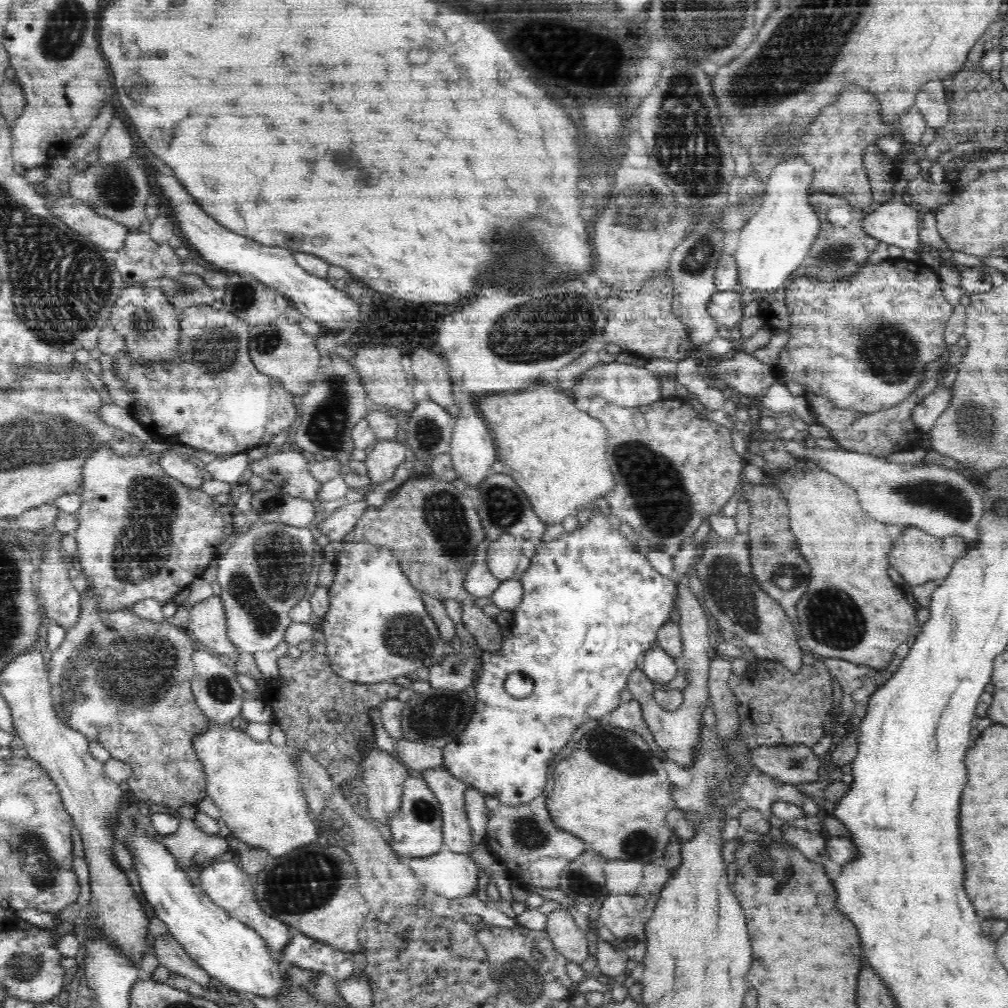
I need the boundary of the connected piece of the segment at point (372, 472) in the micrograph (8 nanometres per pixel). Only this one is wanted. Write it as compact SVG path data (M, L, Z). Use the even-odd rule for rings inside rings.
M399 439L396 441L378 440L362 458L366 462L370 481L375 486L394 478L398 466L409 460L409 448Z

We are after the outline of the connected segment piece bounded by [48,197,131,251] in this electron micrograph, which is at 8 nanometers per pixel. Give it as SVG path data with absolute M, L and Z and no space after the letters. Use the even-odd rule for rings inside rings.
M74 197L50 198L48 205L53 215L72 230L106 250L120 250L131 231L123 224L98 214L84 201Z

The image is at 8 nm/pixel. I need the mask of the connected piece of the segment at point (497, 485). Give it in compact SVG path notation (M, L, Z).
M492 473L474 490L471 496L476 506L478 517L482 522L485 537L494 541L500 539L504 534L513 535L523 540L538 540L546 532L546 524L536 516L528 497L516 485L516 482L506 474Z

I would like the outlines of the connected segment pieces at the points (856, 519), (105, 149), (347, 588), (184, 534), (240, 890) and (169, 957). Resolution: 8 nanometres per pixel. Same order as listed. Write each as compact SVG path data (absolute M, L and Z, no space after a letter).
M779 438L775 441L764 441L760 443L759 446L763 453L762 458L765 458L767 473L771 478L771 482L775 485L777 490L782 493L782 497L784 497L785 500L788 500L787 505L789 508L791 532L793 533L793 536L796 537L799 551L803 554L803 557L810 565L810 581L809 586L807 587L806 595L803 596L796 606L797 620L795 625L798 636L804 638L802 648L807 648L810 652L813 652L815 656L820 656L824 659L838 658L840 660L853 662L854 664L869 666L872 669L887 667L889 662L894 658L898 646L900 646L900 644L904 644L904 642L908 642L910 638L916 638L916 636L918 636L918 632L920 631L920 626L918 626L918 620L916 619L917 609L906 603L904 593L888 575L888 568L890 567L889 552L892 550L892 544L894 544L894 540L896 538L902 535L903 532L910 527L905 526L904 524L883 524L882 522L873 520L860 506L858 494L852 486L845 484L840 478L838 478L838 476L828 473L820 466L817 466L814 462L807 462L804 459L795 457L794 455L788 453L788 451L786 451L786 447L784 446L784 439Z
M116 118L110 122L106 134L99 142L98 158L100 163L116 163L133 156L134 142L130 138L130 132L126 130L126 124Z
M344 540L341 553L334 563L334 582L327 588L330 607L323 619L316 621L316 625L326 640L329 665L338 676L350 682L374 684L407 676L420 668L430 668L444 658L438 627L392 551L368 541Z
M106 445L99 446L96 454L92 454L86 462L84 462L84 470L82 470L83 484L80 488L79 494L82 500L82 507L76 512L78 521L78 529L75 531L75 538L77 540L76 559L79 560L82 572L85 576L85 582L91 586L88 593L95 598L96 609L99 612L114 612L118 609L132 607L136 602L145 599L154 599L165 605L174 600L176 594L180 594L184 588L188 588L195 578L199 578L202 573L209 567L209 564L218 557L217 548L224 542L224 522L220 518L218 512L218 504L216 504L212 497L200 491L199 489L185 486L182 482L175 480L169 476L156 462L155 455L149 456L119 456L112 450L109 450Z
M224 857L204 865L200 872L199 881L201 889L216 903L222 907L232 918L238 919L246 924L266 940L266 947L271 951L282 952L290 944L294 936L290 935L287 925L276 918L264 913L260 903L256 902L255 884L252 884L252 876L240 872L240 868L234 864L234 858Z
M166 933L157 936L152 947L154 947L155 956L162 967L166 967L172 973L190 978L207 989L212 978L206 973L206 970L203 970L196 961L190 958L184 947L172 935Z

